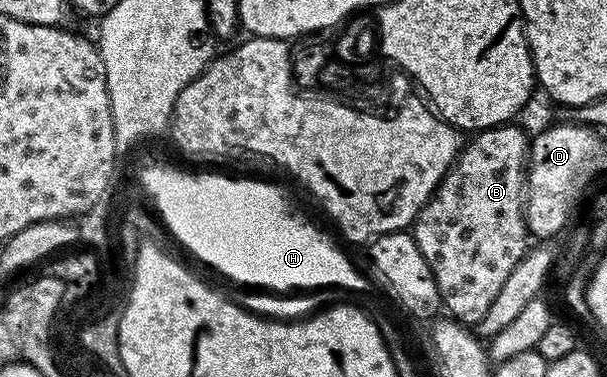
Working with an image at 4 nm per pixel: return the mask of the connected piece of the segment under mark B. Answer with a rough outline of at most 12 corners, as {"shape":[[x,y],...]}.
{"shape":[[481,129],[413,222],[478,326],[528,252],[528,134]]}

